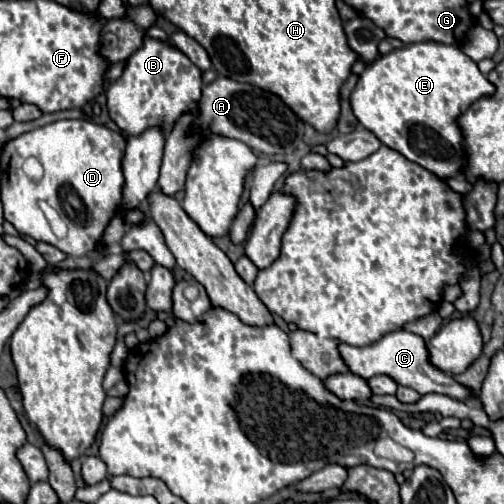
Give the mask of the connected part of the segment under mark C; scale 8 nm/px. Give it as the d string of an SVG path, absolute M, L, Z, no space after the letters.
M395 330L387 336L383 336L379 342L375 342L371 346L363 346L363 348L339 344L339 354L341 354L343 362L347 364L349 372L363 378L363 380L369 380L371 376L377 376L377 374L385 374L385 376L391 376L397 384L413 388L419 394L437 392L437 394L445 394L445 396L451 396L461 402L467 402L473 398L473 392L469 388L457 384L451 376L443 374L441 370L437 370L429 362L425 340L413 332L407 332L407 330Z

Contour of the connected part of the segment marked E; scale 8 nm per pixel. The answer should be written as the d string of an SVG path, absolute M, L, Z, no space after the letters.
M419 42L379 56L367 66L351 94L351 108L357 120L385 146L429 168L439 178L457 178L467 164L463 132L457 118L475 100L493 92L495 86L459 46Z

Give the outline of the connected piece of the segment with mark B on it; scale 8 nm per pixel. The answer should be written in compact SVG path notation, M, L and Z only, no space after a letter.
M145 38L143 46L127 60L121 78L105 92L109 118L129 136L139 136L151 126L163 126L163 132L171 132L183 112L197 112L201 88L201 70L183 52L161 40Z

